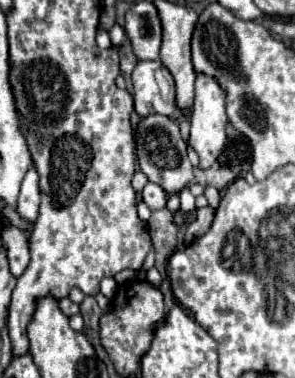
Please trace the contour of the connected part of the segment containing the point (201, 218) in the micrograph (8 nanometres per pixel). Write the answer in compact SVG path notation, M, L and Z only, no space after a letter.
M204 207L204 209L196 209L196 219L188 225L184 241L186 245L190 245L192 241L196 241L198 237L202 237L202 233L206 233L206 229L210 229L214 219L214 209L212 207Z

